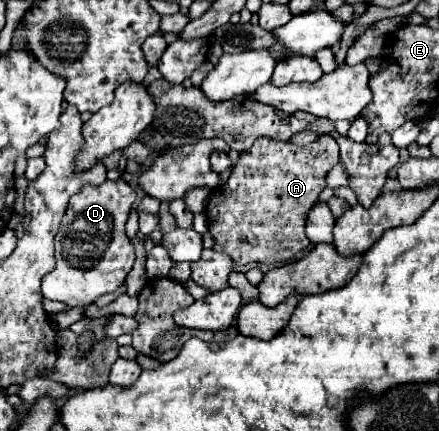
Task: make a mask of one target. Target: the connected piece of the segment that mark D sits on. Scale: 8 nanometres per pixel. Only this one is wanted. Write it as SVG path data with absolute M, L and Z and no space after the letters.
M106 180L100 186L84 186L78 194L72 196L70 206L62 218L60 230L56 234L56 268L42 278L42 294L48 300L58 300L68 306L86 306L92 304L96 298L118 290L126 274L132 270L136 254L134 242L126 236L126 220L136 200L134 188L124 180Z

